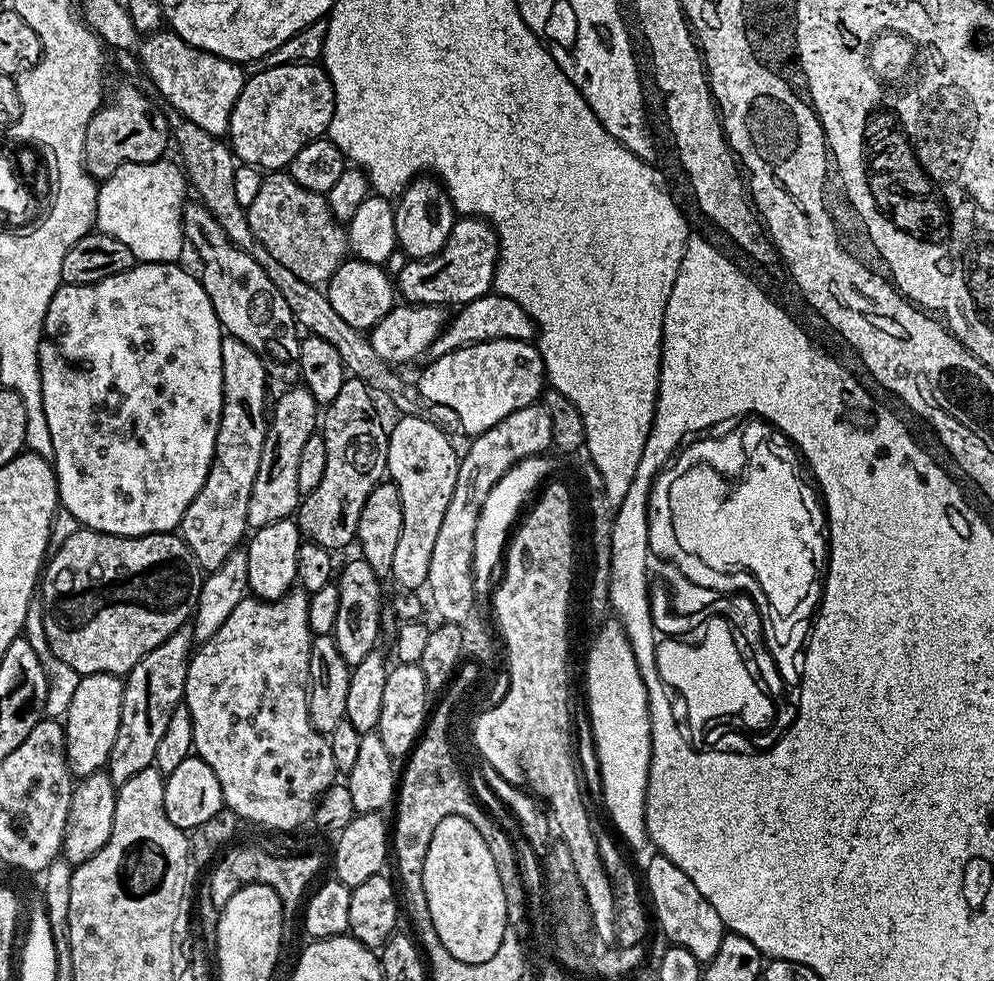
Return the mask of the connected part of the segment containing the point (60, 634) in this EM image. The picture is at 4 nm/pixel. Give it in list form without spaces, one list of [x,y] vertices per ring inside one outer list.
[[[82,526],[77,532],[70,534],[70,538],[66,538],[66,542],[62,542],[62,546],[47,557],[38,581],[38,596],[39,599],[44,599],[44,636],[48,639],[48,648],[66,667],[73,668],[80,676],[110,674],[123,677],[139,660],[146,658],[146,654],[150,654],[154,646],[162,646],[162,642],[166,642],[166,638],[170,638],[174,630],[185,627],[189,623],[192,613],[196,610],[201,579],[192,551],[184,545],[183,536],[175,531],[151,532],[145,536],[115,536],[105,532],[95,532],[92,528]]]

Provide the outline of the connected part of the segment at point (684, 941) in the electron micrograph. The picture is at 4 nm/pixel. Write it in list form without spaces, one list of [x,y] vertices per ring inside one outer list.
[[[659,854],[653,857],[648,864],[646,892],[647,895],[648,892],[652,895],[650,908],[654,913],[655,923],[656,920],[660,923],[665,938],[675,947],[690,950],[690,954],[694,954],[694,958],[701,962],[712,960],[714,954],[718,954],[718,946],[722,946],[726,935],[722,918],[718,918],[718,910],[714,910],[714,906],[710,906],[710,902],[706,902],[702,894],[698,894],[698,886],[694,886],[694,882],[690,882],[690,878],[686,878],[686,874],[682,874],[682,870],[674,866],[674,862]]]

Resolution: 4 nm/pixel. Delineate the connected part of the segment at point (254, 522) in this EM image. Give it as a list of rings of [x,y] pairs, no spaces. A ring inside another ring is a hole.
[[[297,386],[277,398],[276,409],[273,412],[271,409],[266,424],[262,458],[258,462],[258,474],[250,490],[249,529],[255,530],[289,519],[299,508],[302,494],[298,490],[298,457],[302,454],[302,446],[306,446],[306,438],[313,436],[317,428],[318,405],[310,390]]]

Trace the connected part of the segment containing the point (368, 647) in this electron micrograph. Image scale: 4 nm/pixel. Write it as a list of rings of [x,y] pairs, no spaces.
[[[355,558],[344,569],[339,569],[338,579],[335,581],[338,590],[338,612],[334,618],[334,626],[330,633],[332,641],[338,648],[349,666],[362,662],[366,654],[377,651],[376,639],[382,636],[380,618],[380,584],[381,579],[376,577],[374,570],[370,570],[368,563],[363,558]]]

